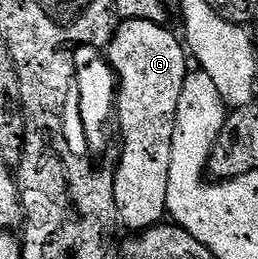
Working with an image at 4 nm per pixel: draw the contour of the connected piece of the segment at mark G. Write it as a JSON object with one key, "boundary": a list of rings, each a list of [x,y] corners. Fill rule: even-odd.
{"boundary":[[[128,18],[124,25],[117,27],[112,34],[112,43],[106,49],[106,55],[112,69],[115,72],[118,81],[118,118],[120,114],[120,136],[124,139],[124,149],[120,152],[120,165],[115,165],[114,182],[114,198],[117,200],[117,214],[119,216],[119,223],[125,224],[126,227],[132,228],[128,230],[143,230],[145,228],[153,228],[155,224],[161,223],[165,219],[168,207],[166,206],[166,186],[170,178],[170,158],[174,155],[174,141],[178,136],[176,130],[176,115],[181,115],[182,107],[180,99],[182,98],[182,90],[184,89],[184,82],[190,75],[189,57],[186,55],[185,45],[182,43],[181,37],[171,32],[171,27],[155,24],[154,22],[138,22],[135,18]]]}

